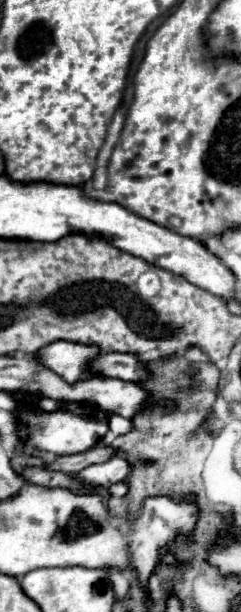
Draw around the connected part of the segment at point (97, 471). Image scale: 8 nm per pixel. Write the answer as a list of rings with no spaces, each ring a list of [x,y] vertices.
[[[114,456],[112,460],[104,462],[104,464],[94,464],[88,466],[86,470],[82,470],[78,476],[86,482],[86,484],[94,484],[94,486],[104,486],[108,488],[114,482],[122,482],[124,478],[128,478],[128,474],[134,470],[134,466],[120,456]]]

